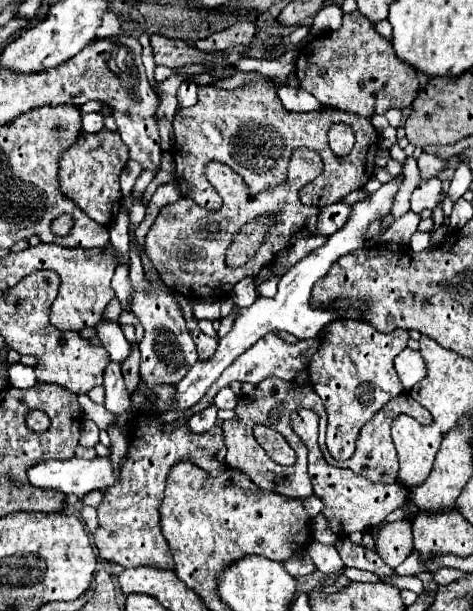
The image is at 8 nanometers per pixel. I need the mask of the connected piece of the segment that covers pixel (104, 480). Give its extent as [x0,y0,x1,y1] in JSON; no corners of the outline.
[30,458,116,500]

